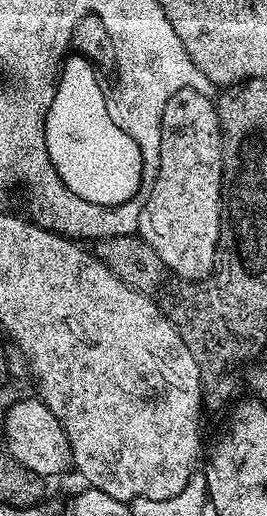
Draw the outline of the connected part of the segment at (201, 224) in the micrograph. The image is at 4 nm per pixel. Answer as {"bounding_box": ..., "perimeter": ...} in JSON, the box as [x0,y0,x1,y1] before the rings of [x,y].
{"bounding_box":[138,89,223,281],"perimeter":[[[182,89],[177,91],[169,99],[169,103],[165,103],[165,111],[161,115],[161,147],[159,148],[159,170],[157,171],[157,179],[153,183],[153,191],[149,195],[149,199],[145,203],[145,207],[139,216],[138,236],[142,237],[145,243],[149,243],[149,247],[153,247],[153,251],[157,251],[157,255],[161,255],[161,259],[171,270],[174,276],[184,281],[205,281],[214,274],[217,268],[217,260],[215,261],[215,252],[221,249],[221,206],[223,203],[223,132],[219,126],[219,110],[216,102],[212,100],[208,94],[199,93],[196,89]]]}

